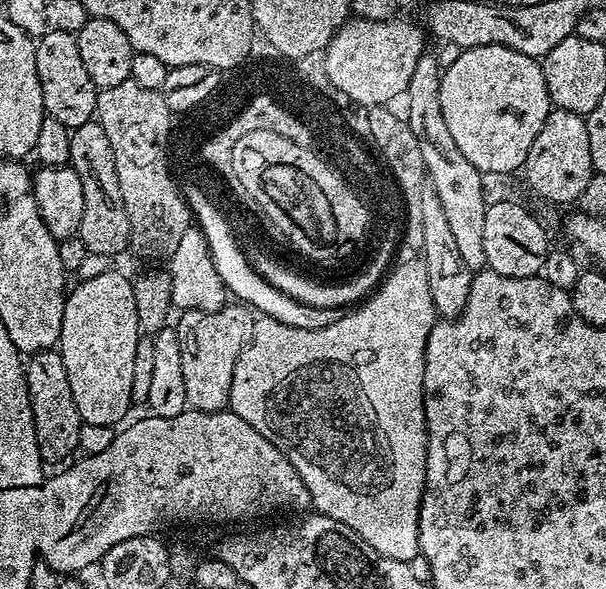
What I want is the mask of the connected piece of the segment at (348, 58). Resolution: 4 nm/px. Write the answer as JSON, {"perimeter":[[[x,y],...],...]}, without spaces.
{"perimeter":[[[355,18],[349,20],[338,29],[337,35],[329,42],[324,50],[322,66],[329,81],[339,88],[339,94],[348,97],[350,100],[362,105],[363,108],[370,108],[376,105],[385,105],[388,99],[406,91],[408,82],[412,79],[414,68],[420,55],[426,51],[425,32],[406,21],[396,19],[392,21],[376,21]]]}

